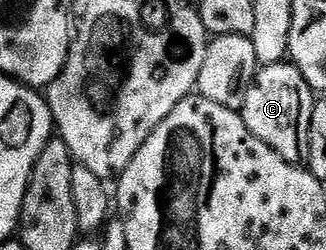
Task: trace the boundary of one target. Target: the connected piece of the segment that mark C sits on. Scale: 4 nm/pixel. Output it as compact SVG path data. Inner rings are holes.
M292 63L263 65L254 75L254 81L246 89L241 107L242 118L252 135L260 139L280 159L289 165L299 164L304 157L304 109L302 113L304 82L300 71Z

